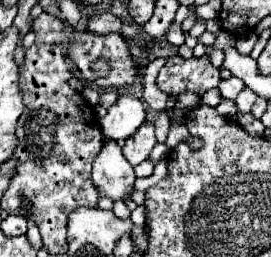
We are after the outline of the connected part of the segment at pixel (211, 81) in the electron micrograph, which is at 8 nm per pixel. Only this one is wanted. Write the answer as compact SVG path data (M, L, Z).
M174 55L160 69L156 83L158 89L162 89L168 95L180 95L184 91L204 95L208 89L218 87L220 71L212 67L208 55L200 59L182 59Z

